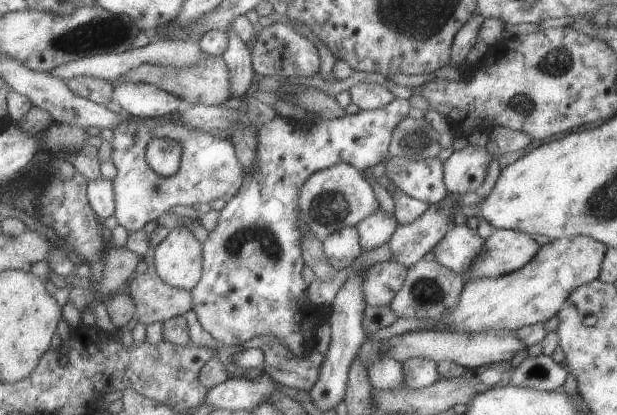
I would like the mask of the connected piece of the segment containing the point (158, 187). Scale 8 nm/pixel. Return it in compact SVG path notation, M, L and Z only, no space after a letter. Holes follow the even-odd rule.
M171 119L169 122L162 123L156 128L149 128L145 124L133 120L124 122L113 129L114 137L112 139L113 152L111 159L117 166L118 174L114 179L116 191L116 219L129 233L138 232L145 229L147 223L156 221L161 215L165 215L171 207L175 205L195 205L195 203L209 203L215 199L222 199L230 202L238 195L244 185L244 177L247 176L247 169L241 163L237 155L236 145L232 139L220 139L211 133L203 130L196 130L189 126L181 125L179 122ZM155 138L176 139L182 143L184 152L182 155L181 169L172 176L165 177L159 175L150 165L146 156L149 142Z

